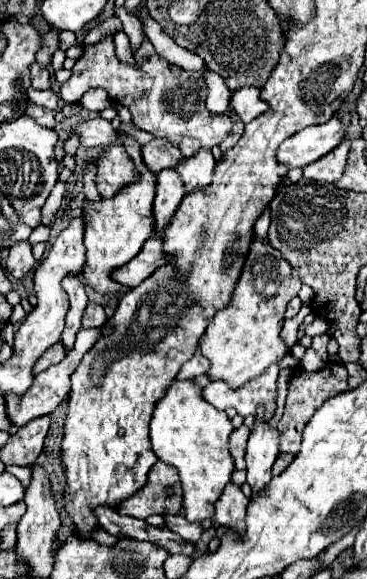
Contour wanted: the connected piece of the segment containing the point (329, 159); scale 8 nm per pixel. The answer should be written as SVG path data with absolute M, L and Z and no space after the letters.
M345 137L333 151L329 151L329 155L325 155L325 159L317 159L317 163L309 163L307 167L303 167L303 177L325 183L341 179L349 151L351 151L351 139Z

